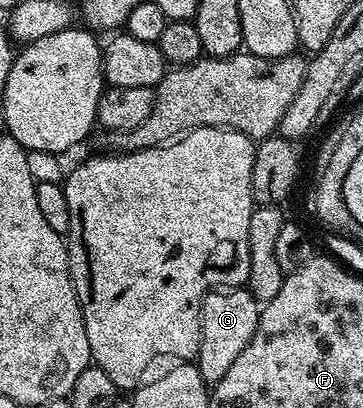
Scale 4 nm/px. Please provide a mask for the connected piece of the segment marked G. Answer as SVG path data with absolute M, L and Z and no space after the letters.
M218 288L206 294L201 301L201 339L195 359L206 386L217 386L219 380L227 376L239 352L251 344L251 336L255 336L260 315L261 306L247 288Z

